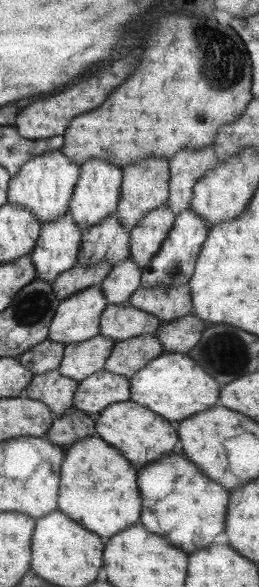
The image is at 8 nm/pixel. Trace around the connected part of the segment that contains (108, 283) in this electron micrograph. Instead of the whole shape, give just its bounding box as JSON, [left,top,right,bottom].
[100,259,141,304]

